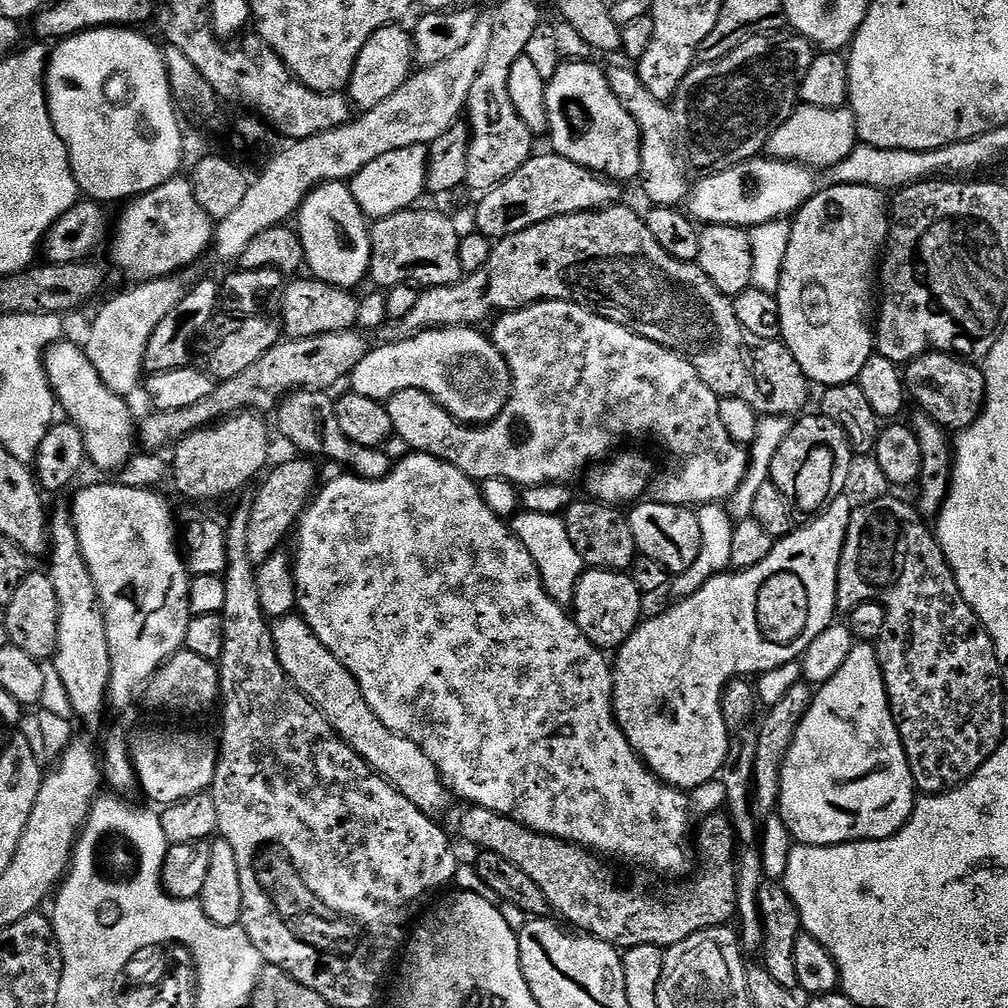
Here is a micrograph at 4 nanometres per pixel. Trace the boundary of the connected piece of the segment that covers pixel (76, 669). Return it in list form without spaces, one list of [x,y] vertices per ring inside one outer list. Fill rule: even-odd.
[[[67,507],[53,511],[50,516],[51,556],[52,568],[49,567],[47,573],[54,582],[54,594],[58,594],[58,646],[50,662],[58,670],[58,678],[62,678],[62,686],[66,686],[72,716],[96,728],[104,720],[104,711],[110,708],[110,642],[106,642],[104,608],[100,605],[96,583],[86,566],[76,525]]]

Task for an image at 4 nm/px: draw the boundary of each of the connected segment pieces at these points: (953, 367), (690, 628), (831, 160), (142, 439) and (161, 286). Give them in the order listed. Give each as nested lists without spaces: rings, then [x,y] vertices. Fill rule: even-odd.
[[[931,350],[923,352],[920,356],[915,356],[909,360],[903,369],[903,382],[907,395],[916,403],[915,407],[924,412],[934,422],[938,422],[945,430],[963,430],[968,428],[979,418],[984,411],[984,395],[986,386],[984,385],[984,373],[975,363],[969,362],[959,356],[952,356],[949,352],[933,352]]]
[[[840,496],[828,505],[827,509],[809,522],[805,528],[797,527],[789,536],[781,536],[773,543],[768,557],[758,566],[743,570],[729,570],[723,576],[710,578],[702,590],[690,594],[685,600],[669,603],[664,611],[657,616],[648,616],[633,632],[625,644],[621,644],[614,656],[614,671],[612,674],[612,713],[616,715],[618,726],[622,734],[626,734],[626,742],[638,753],[646,767],[672,788],[691,790],[702,786],[706,782],[719,777],[722,766],[726,762],[730,733],[726,722],[722,718],[722,694],[728,683],[737,678],[756,678],[759,672],[772,672],[775,668],[784,668],[791,660],[799,661],[804,652],[826,630],[838,616],[836,606],[836,583],[840,569],[840,551],[844,548],[844,539],[850,526],[852,517],[852,503],[845,496]]]
[[[800,104],[786,118],[786,122],[776,125],[766,149],[769,157],[787,162],[795,162],[813,170],[830,170],[842,162],[858,146],[856,120],[847,107],[822,110],[818,106]]]
[[[349,330],[346,332],[331,332],[330,334],[318,334],[314,338],[298,338],[290,340],[281,339],[270,350],[266,350],[266,354],[262,354],[262,358],[258,358],[258,362],[254,362],[254,366],[250,366],[243,374],[238,374],[238,378],[230,378],[229,380],[219,381],[213,387],[213,390],[206,398],[202,398],[202,402],[194,402],[194,406],[186,406],[186,410],[170,410],[169,412],[153,411],[152,416],[148,416],[138,424],[138,440],[145,449],[148,450],[164,450],[162,448],[175,445],[177,442],[189,436],[191,432],[197,432],[199,428],[209,427],[227,417],[236,415],[237,412],[253,411],[261,414],[268,414],[268,411],[275,409],[285,396],[299,392],[301,390],[332,390],[332,387],[339,382],[340,379],[351,377],[354,366],[358,366],[358,362],[362,362],[362,358],[366,358],[366,354],[370,351],[369,338],[363,331]]]
[[[165,276],[162,280],[148,280],[128,287],[132,288],[101,306],[100,313],[88,328],[88,341],[83,341],[82,347],[90,362],[94,362],[98,378],[102,378],[114,394],[132,398],[136,391],[141,391],[146,376],[144,359],[150,336],[157,329],[158,322],[162,322],[178,302],[182,302],[186,284],[176,276]]]

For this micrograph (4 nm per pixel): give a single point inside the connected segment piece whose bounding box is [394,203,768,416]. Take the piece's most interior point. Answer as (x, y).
(606, 260)

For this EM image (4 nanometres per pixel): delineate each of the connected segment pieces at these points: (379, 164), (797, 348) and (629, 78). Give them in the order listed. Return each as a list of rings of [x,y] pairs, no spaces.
[[[423,144],[410,146],[402,150],[390,150],[390,154],[382,154],[370,166],[352,177],[350,187],[360,209],[373,221],[386,218],[395,212],[411,209],[420,195],[425,195],[426,170],[428,169],[428,149]]]
[[[832,184],[828,188],[821,187],[815,196],[811,196],[791,221],[790,246],[786,246],[786,258],[782,262],[782,278],[780,288],[774,293],[780,307],[780,335],[784,345],[789,348],[798,365],[805,372],[809,381],[816,382],[820,376],[820,359],[823,356],[860,356],[867,358],[874,352],[874,324],[870,317],[874,312],[874,296],[872,288],[878,284],[878,265],[888,242],[888,226],[890,223],[890,200],[879,188],[858,186],[857,184]]]
[[[635,67],[607,69],[610,90],[626,106],[630,118],[640,127],[640,149],[642,150],[642,166],[638,177],[638,185],[652,206],[674,208],[683,205],[690,195],[690,180],[684,177],[680,169],[680,160],[676,157],[678,144],[676,141],[676,124],[672,121],[671,107],[665,101],[654,98],[646,86],[642,86],[642,78]]]

